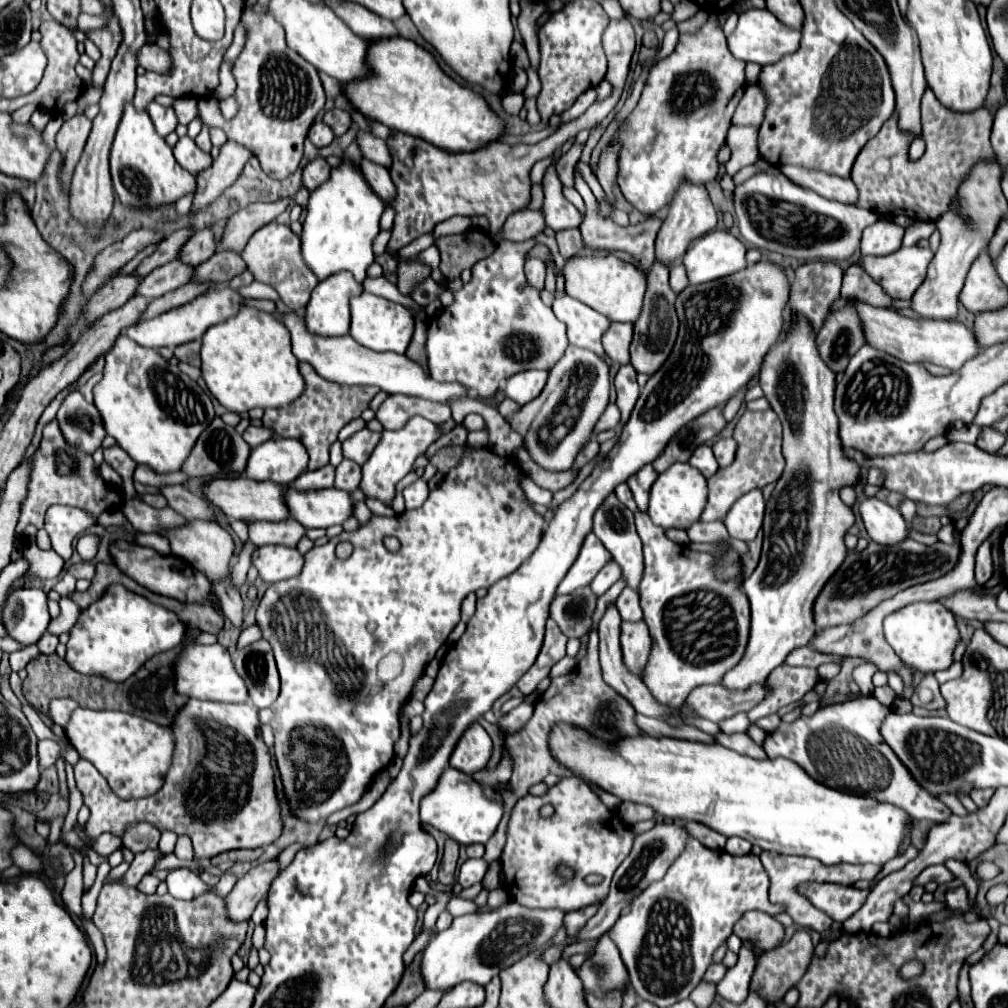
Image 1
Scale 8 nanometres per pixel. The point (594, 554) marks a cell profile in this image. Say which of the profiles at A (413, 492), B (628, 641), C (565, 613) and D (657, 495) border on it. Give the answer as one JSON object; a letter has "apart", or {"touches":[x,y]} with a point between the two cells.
{"A":"apart","B":"apart","C":{"touches":[571,592]},"D":"apart"}

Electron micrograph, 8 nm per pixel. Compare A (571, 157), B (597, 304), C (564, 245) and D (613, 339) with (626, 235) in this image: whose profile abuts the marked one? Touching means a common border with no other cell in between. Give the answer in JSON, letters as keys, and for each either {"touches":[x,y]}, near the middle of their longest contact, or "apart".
{"A":{"touches":[574,179]},"B":{"touches":[639,269]},"C":{"touches":[580,237]},"D":"apart"}

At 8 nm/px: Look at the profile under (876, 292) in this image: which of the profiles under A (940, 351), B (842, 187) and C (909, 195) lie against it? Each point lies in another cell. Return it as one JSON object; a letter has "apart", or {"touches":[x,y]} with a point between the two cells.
{"A":{"touches":[873,305]},"B":"apart","C":"apart"}

